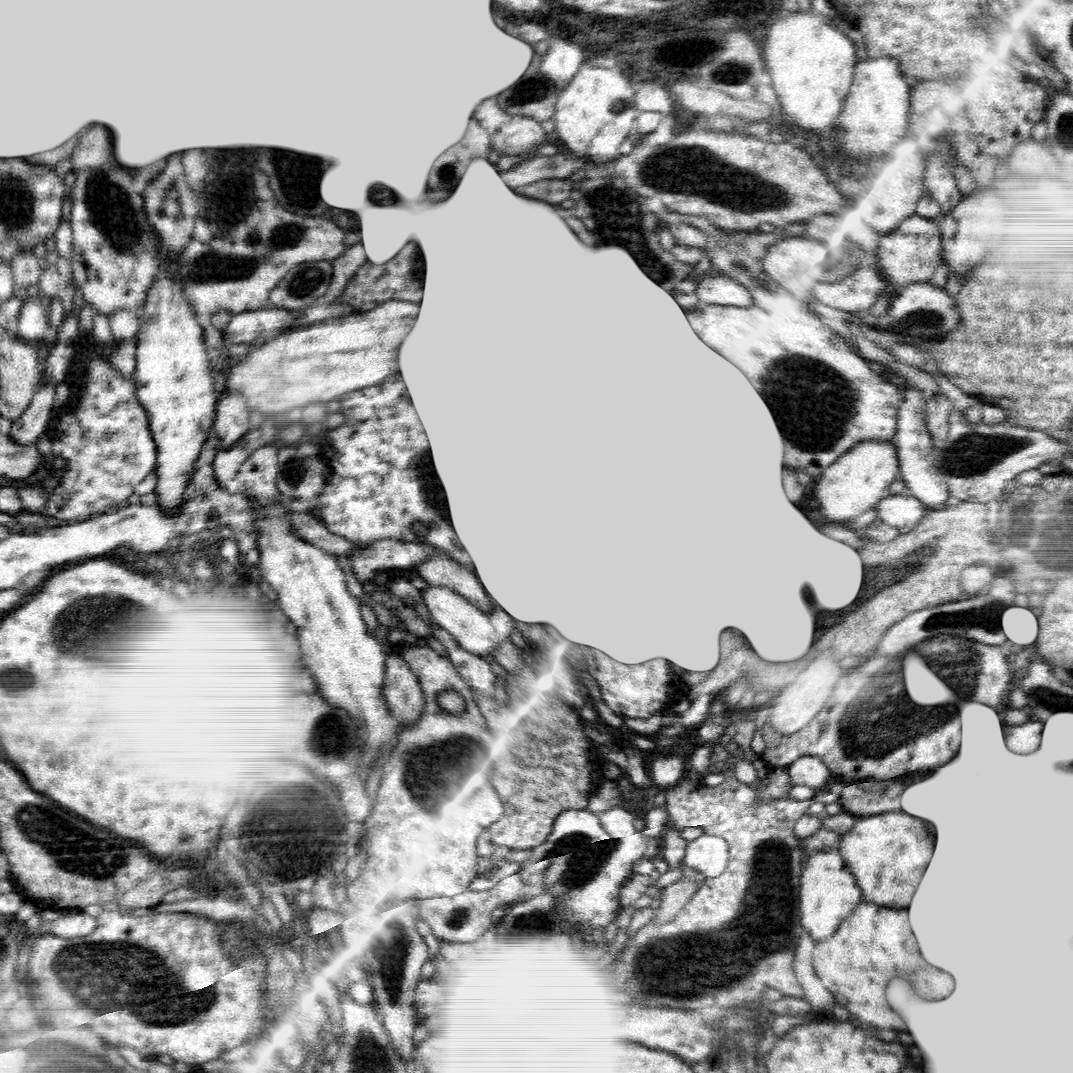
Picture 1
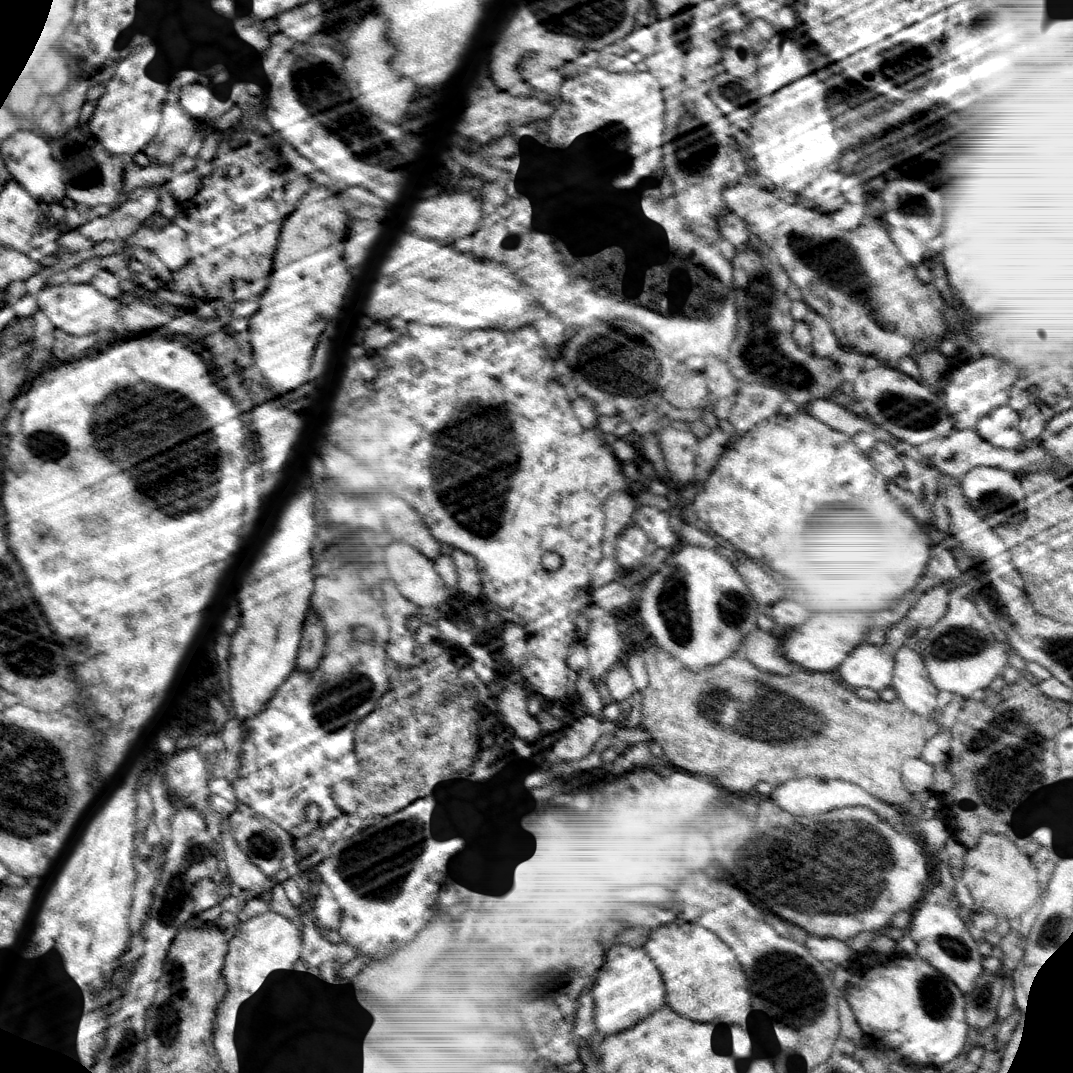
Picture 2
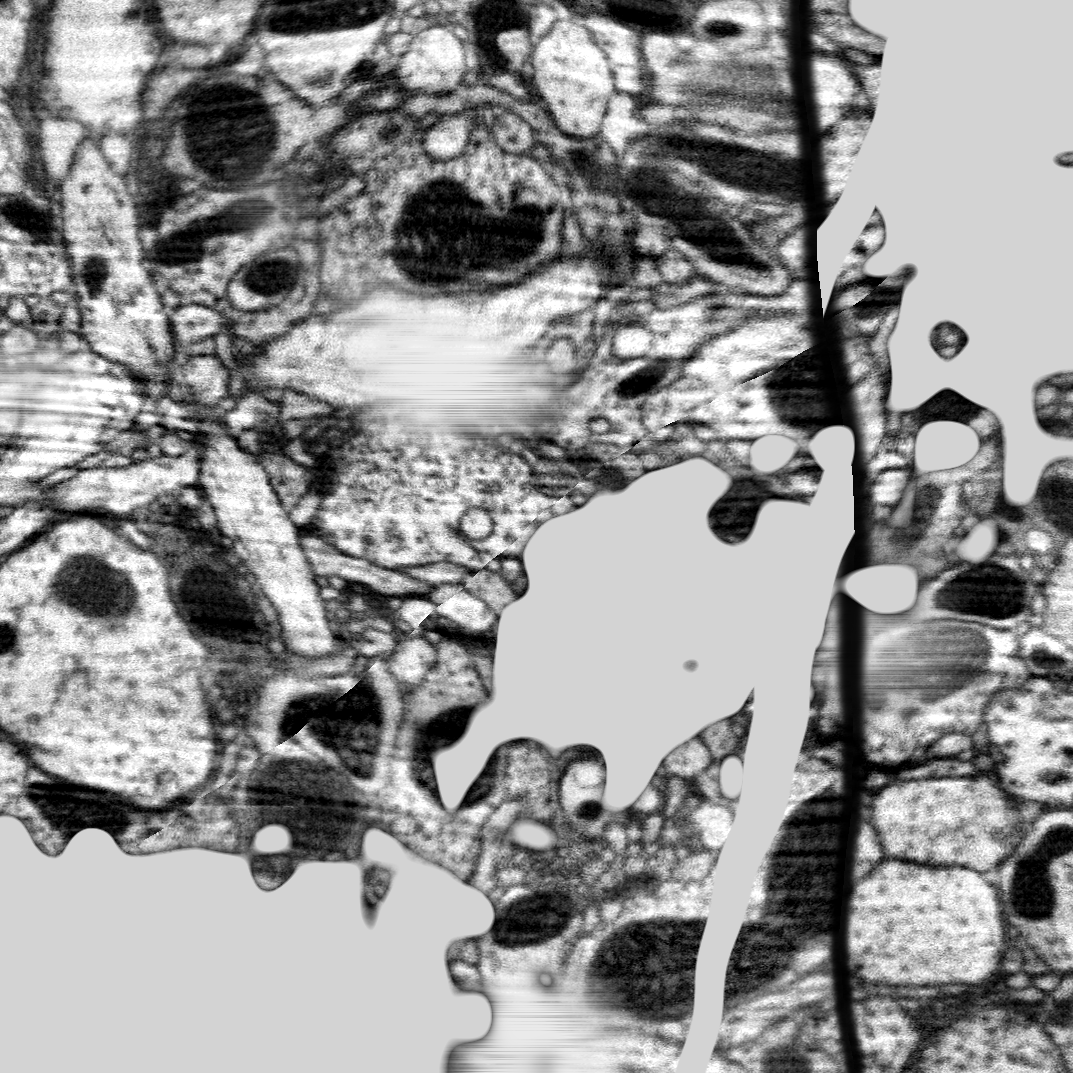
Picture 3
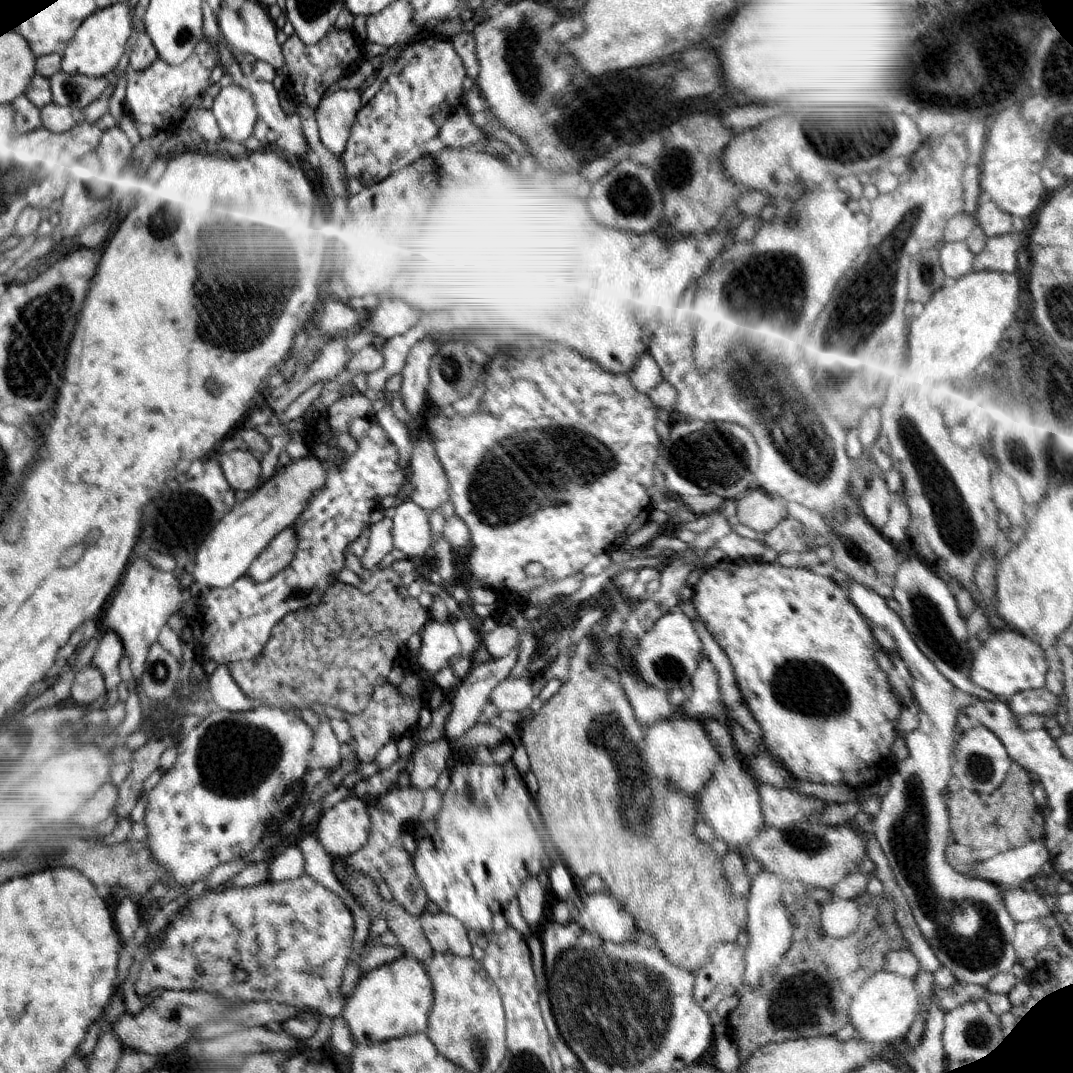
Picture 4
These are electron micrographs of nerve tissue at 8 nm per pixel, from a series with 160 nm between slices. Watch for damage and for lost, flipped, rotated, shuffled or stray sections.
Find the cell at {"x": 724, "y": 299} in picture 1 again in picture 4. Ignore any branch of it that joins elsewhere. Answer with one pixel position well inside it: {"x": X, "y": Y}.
{"x": 962, "y": 916}

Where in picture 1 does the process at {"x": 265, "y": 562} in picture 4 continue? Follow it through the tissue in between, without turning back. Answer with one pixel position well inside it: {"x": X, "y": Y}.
{"x": 405, "y": 695}

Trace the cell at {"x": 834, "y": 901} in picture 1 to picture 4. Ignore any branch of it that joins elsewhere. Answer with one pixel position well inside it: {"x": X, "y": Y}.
{"x": 393, "y": 1002}

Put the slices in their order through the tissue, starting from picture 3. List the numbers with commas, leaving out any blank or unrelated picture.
3, 1, 2, 4

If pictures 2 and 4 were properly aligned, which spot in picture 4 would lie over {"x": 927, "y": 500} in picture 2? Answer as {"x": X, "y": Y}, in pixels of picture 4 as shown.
{"x": 918, "y": 716}

